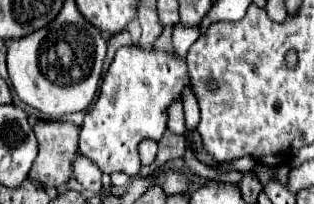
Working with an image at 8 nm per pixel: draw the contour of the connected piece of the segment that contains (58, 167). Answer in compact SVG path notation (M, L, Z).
M39 120L33 132L39 142L39 156L29 178L43 186L63 186L71 178L71 160L79 150L79 128L73 122Z

